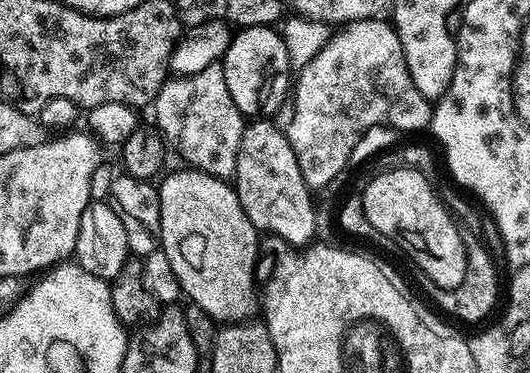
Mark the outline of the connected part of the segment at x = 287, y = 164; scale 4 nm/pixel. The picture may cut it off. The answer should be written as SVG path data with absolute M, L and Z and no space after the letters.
M262 117L245 124L238 150L238 161L233 173L232 186L238 192L238 200L248 213L248 221L260 233L266 231L283 239L283 244L309 244L314 235L314 203L310 200L311 188L307 187L296 161L286 132L274 121Z

